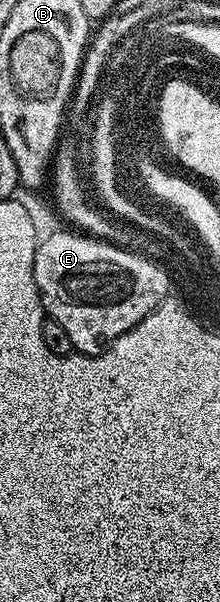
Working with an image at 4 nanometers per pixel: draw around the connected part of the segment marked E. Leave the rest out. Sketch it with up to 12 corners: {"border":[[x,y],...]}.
{"border":[[68,227],[37,244],[45,314],[103,353],[165,304],[153,258]]}

